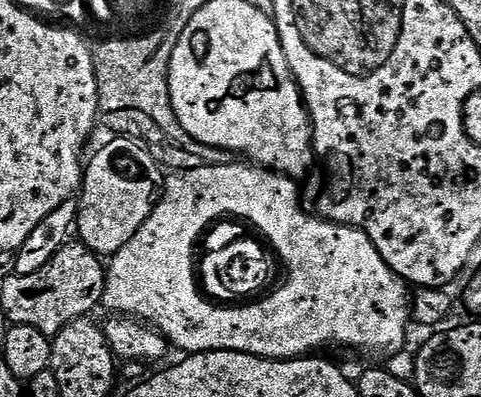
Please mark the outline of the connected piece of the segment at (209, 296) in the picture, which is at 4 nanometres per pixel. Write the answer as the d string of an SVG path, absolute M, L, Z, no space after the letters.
M223 212L222 215L208 216L206 224L200 230L208 242L198 242L204 244L204 248L198 248L198 244L194 246L194 268L204 268L210 292L202 294L194 278L192 289L196 290L198 300L204 298L210 304L212 300L216 300L219 312L233 312L244 306L244 302L262 302L270 294L276 294L276 286L268 280L268 276L272 274L272 268L276 264L282 264L280 252L272 250L274 246L268 242L260 226L246 230L246 226L242 226L240 222L230 222L226 212Z

